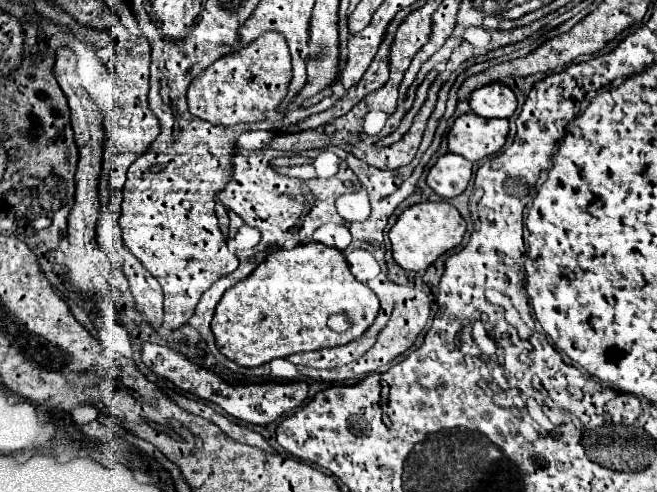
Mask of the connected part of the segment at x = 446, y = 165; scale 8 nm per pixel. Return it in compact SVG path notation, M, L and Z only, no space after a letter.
M445 153L437 159L427 175L429 187L443 199L461 195L471 179L471 161L455 153Z

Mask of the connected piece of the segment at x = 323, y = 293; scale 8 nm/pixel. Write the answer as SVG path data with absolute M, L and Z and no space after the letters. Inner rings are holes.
M311 241L291 251L271 253L247 279L227 289L215 309L213 335L217 349L229 361L259 367L279 357L351 343L369 329L377 313L377 295L351 275L345 255ZM333 313L349 319L351 327L345 333L333 333L327 327L327 317Z

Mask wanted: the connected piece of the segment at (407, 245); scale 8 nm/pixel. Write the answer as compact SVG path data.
M423 201L423 203L417 203L417 205L405 209L401 213L401 217L397 219L397 223L393 225L393 229L389 231L393 259L405 271L425 273L427 267L433 261L437 261L443 253L447 253L447 251L461 245L465 229L467 229L465 219L447 201Z

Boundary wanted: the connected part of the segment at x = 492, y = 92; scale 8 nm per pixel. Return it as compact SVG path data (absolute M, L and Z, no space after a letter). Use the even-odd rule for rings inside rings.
M489 83L481 89L475 89L471 93L469 103L471 103L473 113L483 115L487 119L511 117L517 109L515 93L503 83Z

